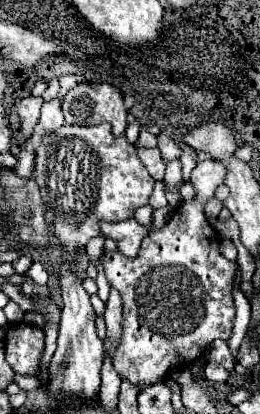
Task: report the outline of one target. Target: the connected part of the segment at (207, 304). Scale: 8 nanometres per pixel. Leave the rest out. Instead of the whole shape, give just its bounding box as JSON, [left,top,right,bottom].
[106,162,238,388]

